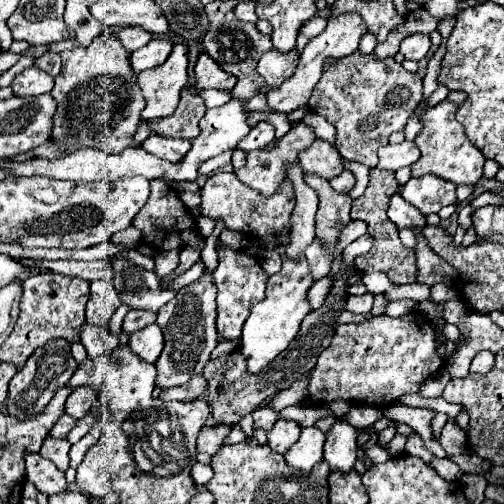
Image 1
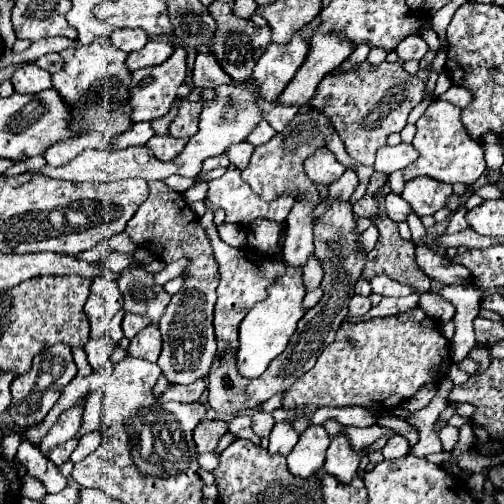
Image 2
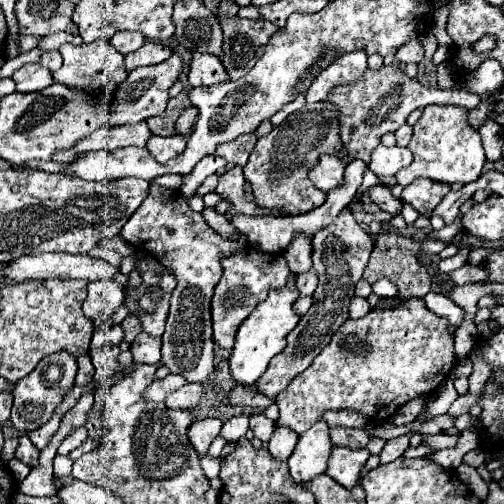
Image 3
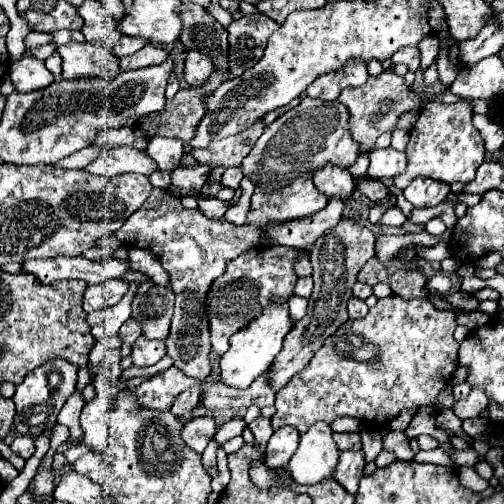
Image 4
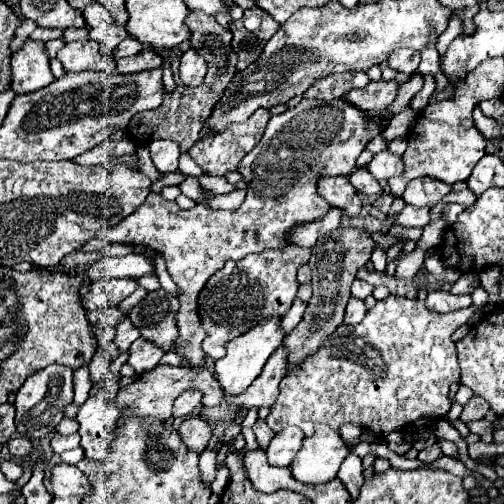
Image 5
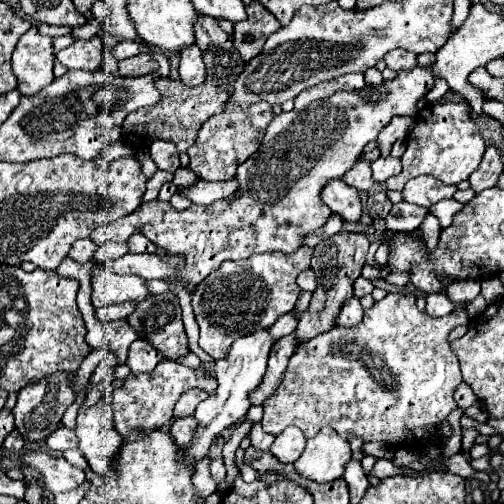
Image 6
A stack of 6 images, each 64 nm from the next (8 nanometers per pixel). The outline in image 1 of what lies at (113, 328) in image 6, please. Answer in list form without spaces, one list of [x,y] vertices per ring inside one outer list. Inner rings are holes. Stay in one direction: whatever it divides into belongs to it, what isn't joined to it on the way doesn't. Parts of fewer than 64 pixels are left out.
[[[130,310],[124,318],[124,324],[122,324],[122,330],[132,334],[136,330],[142,330],[144,326],[152,324],[156,320],[156,314],[154,312],[144,312],[144,310]]]

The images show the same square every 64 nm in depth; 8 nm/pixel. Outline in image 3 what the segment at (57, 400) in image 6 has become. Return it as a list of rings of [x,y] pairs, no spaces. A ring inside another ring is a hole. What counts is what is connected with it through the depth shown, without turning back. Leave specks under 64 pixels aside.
[[[54,352],[52,356],[44,356],[40,364],[22,380],[18,380],[12,388],[14,404],[12,404],[12,416],[10,422],[20,430],[20,434],[28,430],[36,430],[42,424],[46,424],[54,412],[54,408],[60,404],[64,394],[74,386],[76,376],[76,358],[68,356],[68,352]]]

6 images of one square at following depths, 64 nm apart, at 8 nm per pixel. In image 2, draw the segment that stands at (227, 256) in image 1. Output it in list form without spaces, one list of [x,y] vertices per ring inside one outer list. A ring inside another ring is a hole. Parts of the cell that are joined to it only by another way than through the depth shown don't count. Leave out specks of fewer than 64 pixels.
[[[210,208],[199,218],[200,224],[212,240],[212,250],[220,268],[220,284],[218,284],[218,302],[214,310],[214,328],[216,328],[216,338],[220,342],[236,342],[238,340],[238,324],[244,320],[248,310],[266,298],[266,288],[274,282],[276,276],[282,276],[286,270],[284,262],[276,262],[270,256],[260,256],[254,254],[246,248],[232,248],[226,242],[220,240],[214,225],[214,215]]]

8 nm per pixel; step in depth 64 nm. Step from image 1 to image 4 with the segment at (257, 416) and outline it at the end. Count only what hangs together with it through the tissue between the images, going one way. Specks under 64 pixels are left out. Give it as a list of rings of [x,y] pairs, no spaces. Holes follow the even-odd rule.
[[[258,416],[254,422],[248,424],[248,428],[252,430],[252,434],[254,434],[254,438],[256,438],[256,442],[258,442],[260,446],[266,446],[268,440],[270,440],[270,436],[272,436],[272,432],[274,432],[270,420],[264,418],[264,416]]]

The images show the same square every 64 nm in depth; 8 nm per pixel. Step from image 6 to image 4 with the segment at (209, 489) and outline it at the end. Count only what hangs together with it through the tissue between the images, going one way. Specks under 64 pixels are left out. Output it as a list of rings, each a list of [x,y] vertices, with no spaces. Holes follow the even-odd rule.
[[[212,440],[212,442],[206,446],[206,450],[204,450],[204,454],[202,454],[202,464],[204,464],[204,468],[210,468],[210,466],[216,464],[216,452],[218,452],[218,448],[220,448],[220,444],[218,444],[216,440]]]

